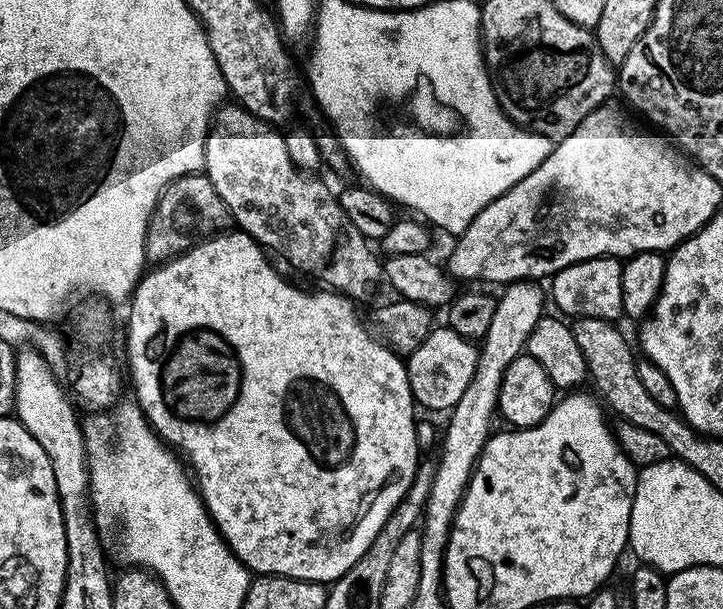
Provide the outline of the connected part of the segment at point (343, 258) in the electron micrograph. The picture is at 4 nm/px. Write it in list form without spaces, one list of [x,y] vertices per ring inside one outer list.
[[[235,102],[226,104],[217,107],[212,117],[212,127],[208,129],[204,147],[203,171],[210,178],[214,190],[218,190],[222,202],[226,202],[235,227],[256,239],[261,248],[268,250],[272,247],[290,267],[301,268],[306,275],[321,280],[324,283],[321,285],[353,302],[376,306],[387,301],[390,289],[381,257],[374,251],[373,245],[358,234],[350,218],[346,218],[346,210],[342,210],[337,193],[316,180],[320,178],[298,170],[298,166],[290,162],[284,136],[276,133],[279,131],[273,125],[259,120]]]

